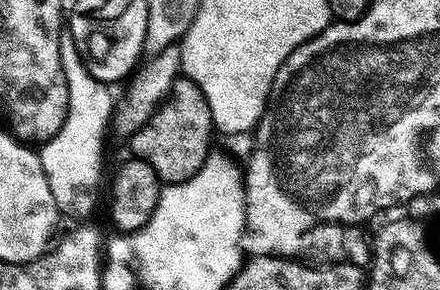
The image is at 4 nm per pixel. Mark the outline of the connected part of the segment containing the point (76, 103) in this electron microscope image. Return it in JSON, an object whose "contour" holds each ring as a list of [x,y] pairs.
{"contour":[[[67,28],[61,29],[59,34],[59,56],[67,82],[67,114],[58,132],[41,145],[38,153],[49,181],[50,192],[53,193],[55,206],[61,215],[82,220],[85,219],[82,217],[91,214],[96,202],[95,192],[102,170],[104,136],[107,126],[110,126],[116,100],[113,100],[107,87],[109,85],[105,81],[90,76],[77,45],[74,44],[73,33]]]}

